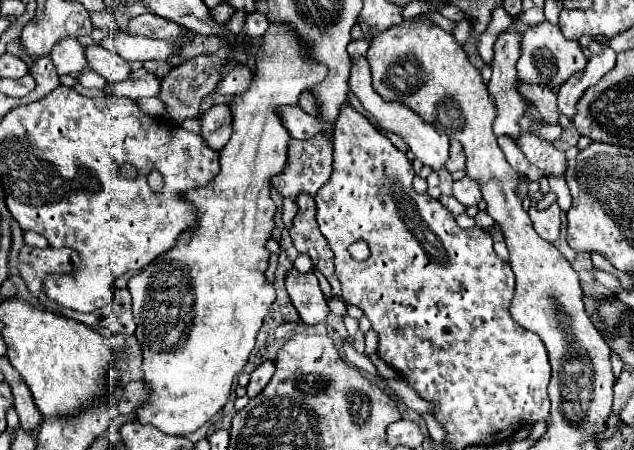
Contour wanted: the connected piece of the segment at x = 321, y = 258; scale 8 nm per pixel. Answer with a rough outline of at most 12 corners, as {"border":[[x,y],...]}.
{"border":[[297,197],[297,215],[289,229],[299,253],[341,295],[333,253],[315,221],[315,199]]}

